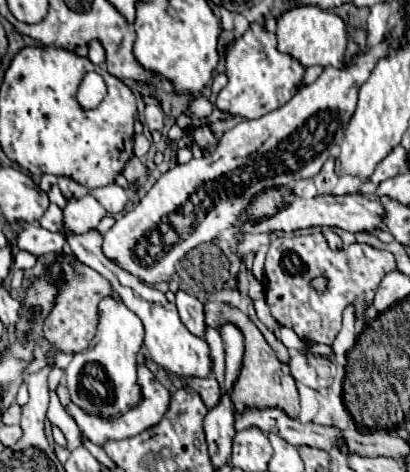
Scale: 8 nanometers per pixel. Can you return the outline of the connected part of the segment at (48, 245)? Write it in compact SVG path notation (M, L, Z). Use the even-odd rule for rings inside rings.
M25 224L19 234L17 234L17 244L19 250L31 252L33 256L45 256L45 254L57 254L65 248L65 238L63 234L51 234L43 230L41 226L35 224ZM47 250L47 252L45 252Z

